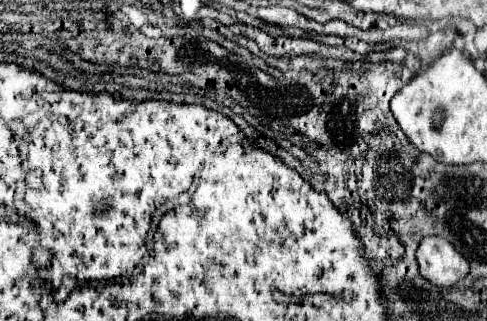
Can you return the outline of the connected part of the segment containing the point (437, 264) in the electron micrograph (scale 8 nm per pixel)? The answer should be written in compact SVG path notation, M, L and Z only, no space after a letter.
M425 236L417 248L421 276L437 286L451 286L467 276L469 264L461 252L441 236Z

